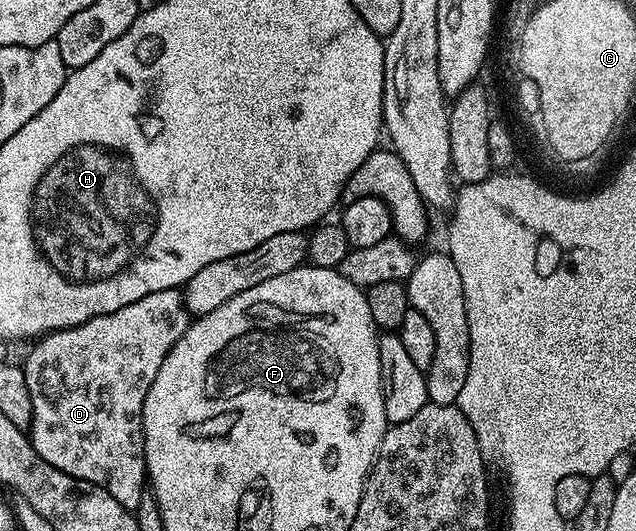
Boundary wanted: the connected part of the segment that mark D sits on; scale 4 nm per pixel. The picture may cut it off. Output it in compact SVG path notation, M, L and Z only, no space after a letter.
M168 289L167 291L155 291L152 295L143 295L143 299L135 299L135 303L127 303L127 307L119 307L119 311L92 317L87 323L76 325L73 329L56 329L54 333L44 334L34 344L38 345L30 351L29 358L23 361L27 391L31 391L31 407L33 408L33 421L27 427L27 432L39 459L47 459L47 463L51 463L51 467L59 467L59 471L67 471L67 475L71 475L75 479L83 479L87 483L95 483L99 487L103 487L103 491L107 491L107 495L111 495L117 502L123 503L123 507L135 511L139 507L139 499L147 491L145 440L141 422L143 399L147 399L147 391L151 387L151 383L155 383L155 375L159 375L159 367L163 367L163 361L173 350L175 343L179 343L181 336L189 330L190 324L191 314L185 307L182 290Z

